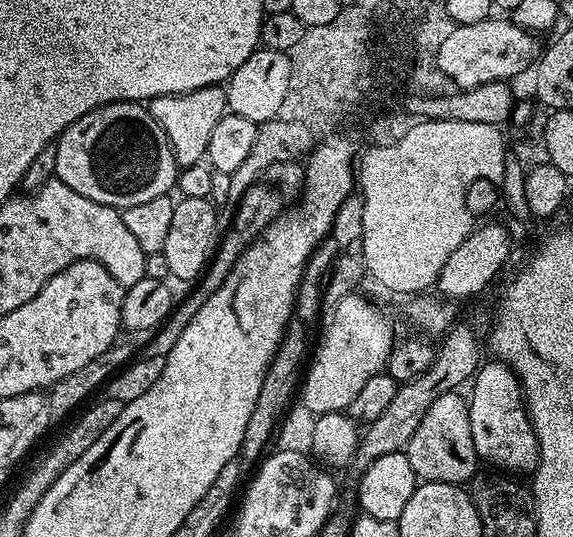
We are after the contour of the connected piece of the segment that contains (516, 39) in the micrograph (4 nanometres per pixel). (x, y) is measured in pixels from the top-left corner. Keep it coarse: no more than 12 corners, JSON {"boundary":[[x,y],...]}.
{"boundary":[[513,19],[447,31],[436,68],[455,89],[531,71],[539,37]]}

